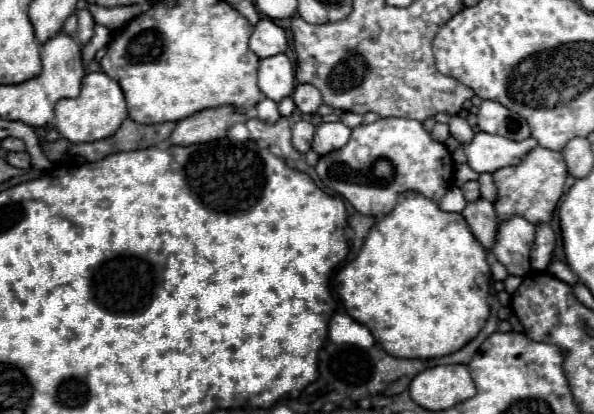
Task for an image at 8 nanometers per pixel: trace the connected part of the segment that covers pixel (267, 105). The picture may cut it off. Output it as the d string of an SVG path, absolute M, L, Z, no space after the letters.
M262 99L254 111L252 111L254 117L262 119L264 123L276 123L280 119L280 113L278 113L278 105L272 101L272 99Z

